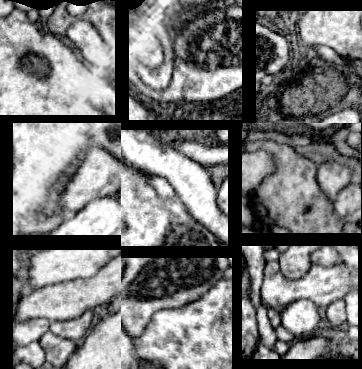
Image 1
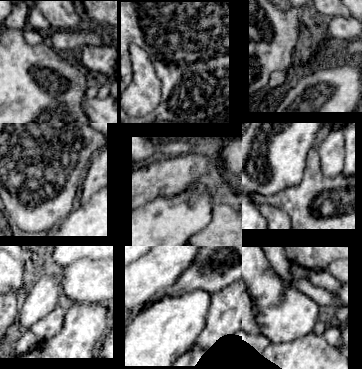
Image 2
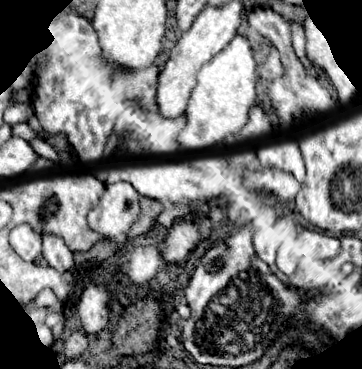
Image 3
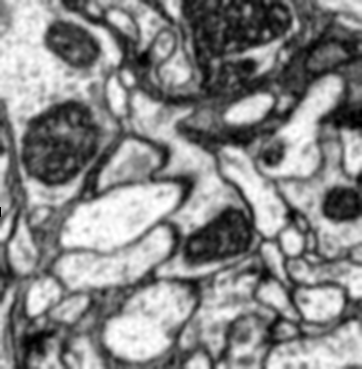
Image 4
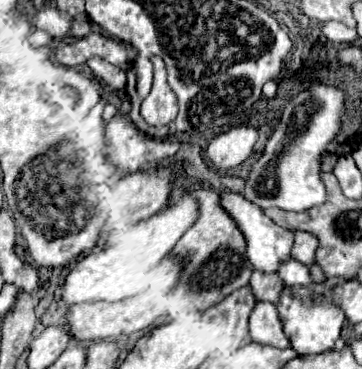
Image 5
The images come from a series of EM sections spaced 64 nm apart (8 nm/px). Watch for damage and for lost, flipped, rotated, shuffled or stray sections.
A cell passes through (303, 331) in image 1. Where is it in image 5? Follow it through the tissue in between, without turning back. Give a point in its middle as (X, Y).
(312, 328)

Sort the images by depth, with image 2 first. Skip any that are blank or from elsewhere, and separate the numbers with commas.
2, 5, 4, 3, 1

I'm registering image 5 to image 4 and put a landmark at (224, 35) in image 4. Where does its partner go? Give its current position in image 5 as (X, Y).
(206, 60)

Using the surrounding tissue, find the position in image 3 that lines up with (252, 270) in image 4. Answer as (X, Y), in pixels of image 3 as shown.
(86, 149)

